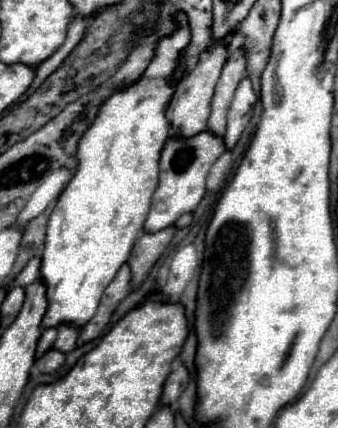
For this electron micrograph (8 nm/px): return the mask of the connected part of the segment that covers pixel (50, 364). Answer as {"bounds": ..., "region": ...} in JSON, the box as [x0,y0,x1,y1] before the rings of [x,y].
{"bounds":[36,349,64,373],"region":[[[48,349],[48,351],[36,361],[36,367],[38,367],[42,373],[54,373],[62,363],[64,363],[64,353],[58,351],[58,349]]]}

